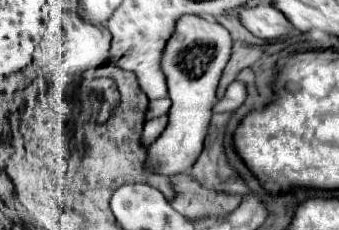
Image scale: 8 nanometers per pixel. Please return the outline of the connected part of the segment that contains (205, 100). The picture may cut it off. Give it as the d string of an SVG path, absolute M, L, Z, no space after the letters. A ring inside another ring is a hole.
M183 16L177 22L173 38L167 42L161 68L167 76L169 98L173 106L169 110L169 124L163 134L149 146L147 168L163 176L175 176L179 172L189 172L201 154L203 140L207 136L209 120L213 116L215 90L221 78L221 72L231 54L231 36L219 24L199 16ZM185 44L201 44L201 48L185 54Z

